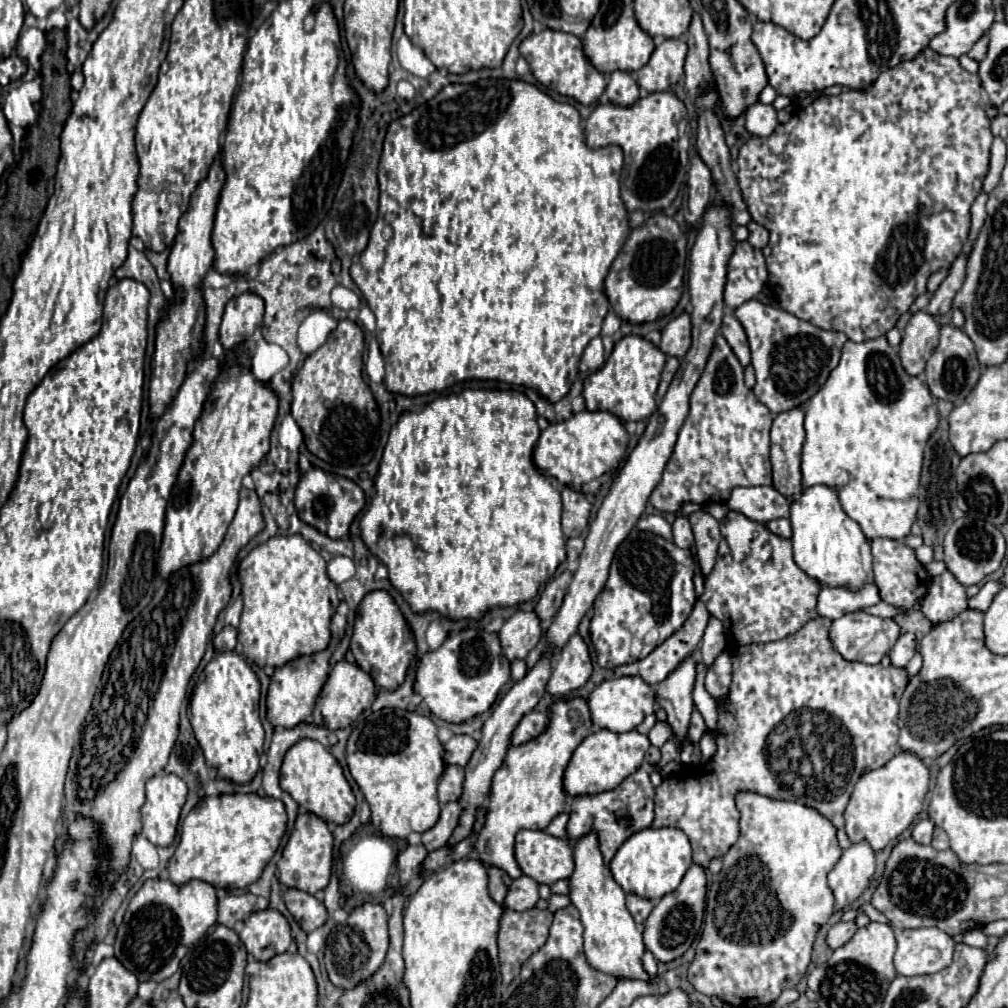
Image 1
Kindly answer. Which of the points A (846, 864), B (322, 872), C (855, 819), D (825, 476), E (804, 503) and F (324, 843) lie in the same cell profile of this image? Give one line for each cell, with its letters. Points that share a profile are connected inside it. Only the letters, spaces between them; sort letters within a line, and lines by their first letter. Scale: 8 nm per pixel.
A
B F
C
D
E

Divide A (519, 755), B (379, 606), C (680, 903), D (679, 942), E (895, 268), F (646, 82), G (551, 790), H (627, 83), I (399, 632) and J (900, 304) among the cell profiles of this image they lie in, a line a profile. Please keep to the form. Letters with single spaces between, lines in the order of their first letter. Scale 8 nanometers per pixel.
A G
B I
C D
E J
F
H

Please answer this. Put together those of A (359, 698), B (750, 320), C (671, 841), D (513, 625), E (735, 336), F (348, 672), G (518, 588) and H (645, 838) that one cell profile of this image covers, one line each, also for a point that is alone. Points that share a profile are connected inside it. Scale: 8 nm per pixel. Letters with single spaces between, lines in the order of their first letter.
A F
B
C H
D
E
G

